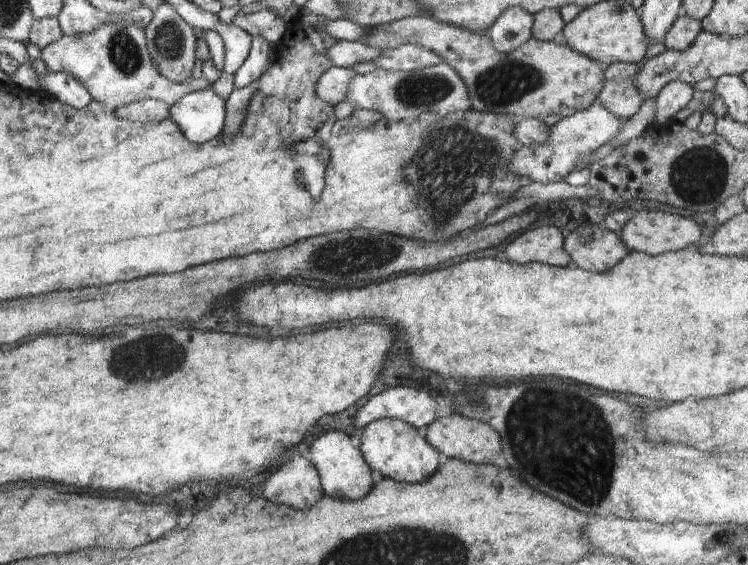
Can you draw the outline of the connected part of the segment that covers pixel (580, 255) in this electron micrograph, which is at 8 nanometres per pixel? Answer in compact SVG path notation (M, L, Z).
M593 218L567 236L563 239L564 250L584 270L606 272L628 254L628 246L620 240L619 233L601 227Z

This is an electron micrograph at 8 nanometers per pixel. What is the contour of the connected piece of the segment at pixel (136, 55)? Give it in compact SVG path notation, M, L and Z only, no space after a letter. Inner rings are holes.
M120 19L114 24L102 24L92 34L63 35L41 51L40 59L50 72L66 72L74 76L84 84L94 101L114 109L140 100L159 100L170 107L186 94L212 88L212 83L203 76L183 83L162 76L148 52L145 30L138 24L126 26Z

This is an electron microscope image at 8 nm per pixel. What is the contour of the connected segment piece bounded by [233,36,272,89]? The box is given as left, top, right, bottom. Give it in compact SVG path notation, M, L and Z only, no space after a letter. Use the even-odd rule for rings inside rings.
M262 36L260 38L251 37L250 54L244 65L233 74L236 89L244 88L264 76L270 66L270 62L268 62L270 50L272 50L272 45L268 44Z

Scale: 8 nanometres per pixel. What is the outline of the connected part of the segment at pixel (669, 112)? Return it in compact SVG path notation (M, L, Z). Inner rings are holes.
M674 80L660 88L656 96L656 120L658 124L667 123L672 118L681 118L688 103L692 100L694 88L686 82Z

